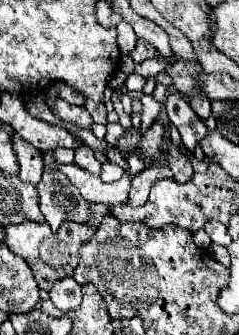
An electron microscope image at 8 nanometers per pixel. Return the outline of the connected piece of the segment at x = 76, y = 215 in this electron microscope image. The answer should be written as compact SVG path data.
M44 170L40 184L36 186L40 194L40 210L50 224L52 232L64 222L88 222L92 216L90 204L76 192L76 186L58 170Z

